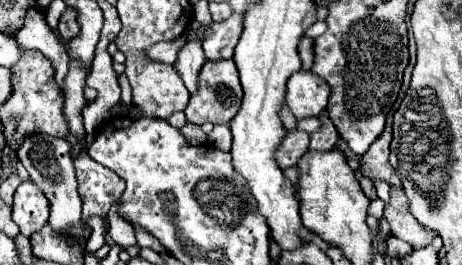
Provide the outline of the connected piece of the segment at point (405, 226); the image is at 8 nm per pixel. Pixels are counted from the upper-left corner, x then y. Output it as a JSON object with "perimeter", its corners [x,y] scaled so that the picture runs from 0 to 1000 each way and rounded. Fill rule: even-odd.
{"perimeter":[[[844,706],[844,758],[831,781],[831,819],[844,842],[844,887],[883,909],[896,940],[931,925],[944,894],[939,872],[922,872],[883,796],[883,743],[870,713]]]}

